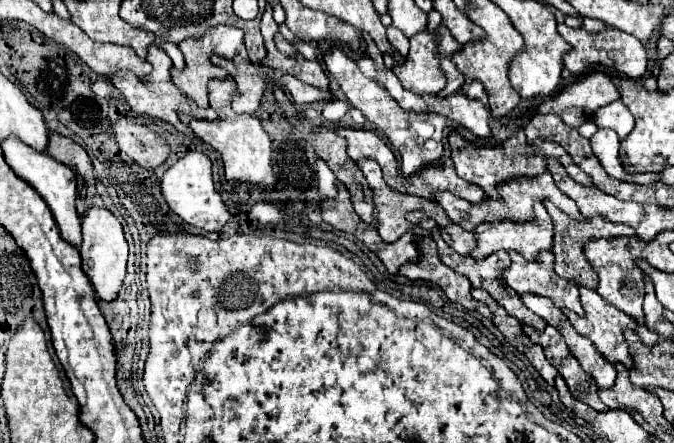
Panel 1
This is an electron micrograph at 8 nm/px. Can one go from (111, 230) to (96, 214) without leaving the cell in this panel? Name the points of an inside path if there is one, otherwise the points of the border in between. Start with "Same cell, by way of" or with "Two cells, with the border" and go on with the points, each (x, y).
Same cell, by way of (99, 226)

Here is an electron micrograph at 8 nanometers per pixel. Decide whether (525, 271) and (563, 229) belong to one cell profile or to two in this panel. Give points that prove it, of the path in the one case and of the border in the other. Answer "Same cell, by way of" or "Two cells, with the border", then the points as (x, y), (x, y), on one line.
Two cells, with the border (552, 251), (555, 256), (554, 270), (556, 274), (572, 281), (579, 287)

